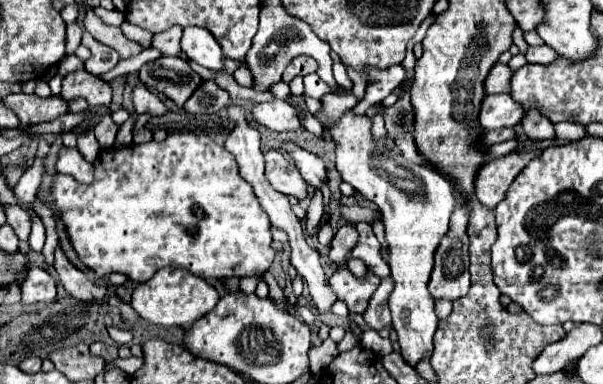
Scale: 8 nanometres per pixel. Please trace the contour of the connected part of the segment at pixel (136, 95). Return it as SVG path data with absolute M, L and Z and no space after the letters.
M139 86L133 88L133 108L139 114L149 114L149 116L165 116L169 110L165 108L165 104L153 94L149 92L149 88Z

